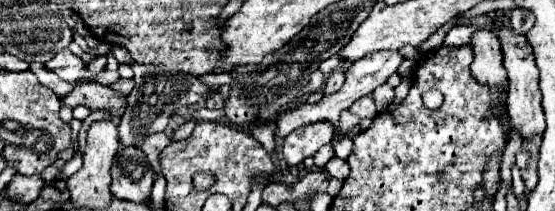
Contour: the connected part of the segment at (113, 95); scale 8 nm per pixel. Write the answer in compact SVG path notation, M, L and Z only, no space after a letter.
M87 82L87 84L75 84L73 92L65 98L63 102L65 106L87 106L91 112L93 110L105 110L111 116L123 116L125 106L127 106L127 96L95 84L95 82Z

